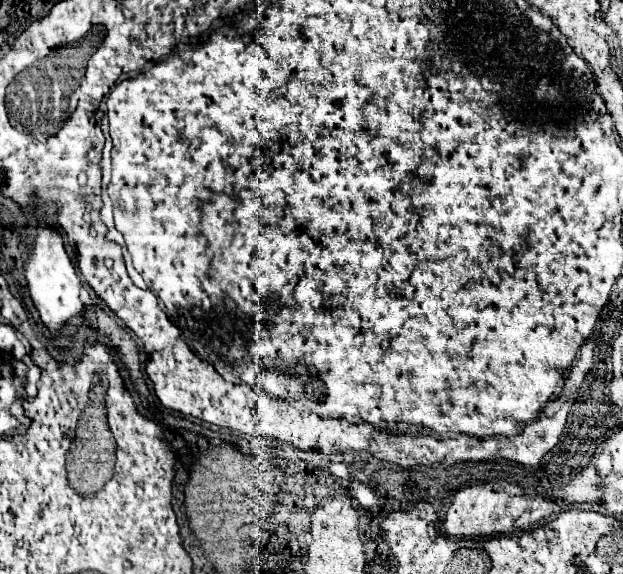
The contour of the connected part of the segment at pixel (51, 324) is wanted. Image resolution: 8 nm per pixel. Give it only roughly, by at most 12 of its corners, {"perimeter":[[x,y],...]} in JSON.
{"perimeter":[[38,228],[30,296],[58,336],[86,306],[62,236]]}

